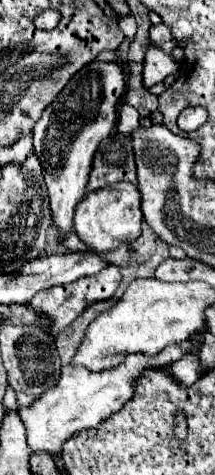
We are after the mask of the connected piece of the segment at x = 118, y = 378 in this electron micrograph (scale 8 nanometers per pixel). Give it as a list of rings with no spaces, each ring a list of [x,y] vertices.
[[[184,340],[180,344],[166,346],[158,356],[146,358],[142,354],[130,354],[118,368],[104,370],[104,372],[90,372],[82,366],[70,368],[64,366],[62,374],[50,390],[46,390],[32,406],[22,406],[18,408],[20,420],[24,422],[26,428],[26,438],[28,438],[28,448],[36,452],[46,452],[50,456],[58,456],[64,442],[74,436],[80,430],[86,428],[96,428],[104,420],[108,420],[112,414],[116,414],[130,398],[132,398],[132,380],[144,372],[144,368],[160,368],[160,366],[170,366],[172,362],[180,360],[182,354],[186,352],[198,352],[198,348],[190,342]]]

